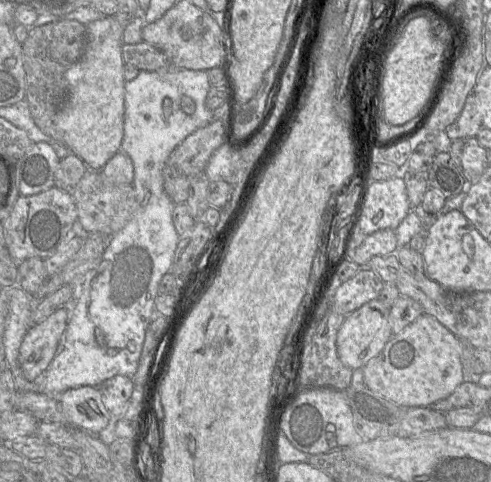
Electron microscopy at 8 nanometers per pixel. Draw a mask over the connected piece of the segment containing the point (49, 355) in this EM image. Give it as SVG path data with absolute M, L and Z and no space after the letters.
M70 305L58 308L43 321L29 328L19 348L18 362L24 377L33 381L58 352L70 318Z

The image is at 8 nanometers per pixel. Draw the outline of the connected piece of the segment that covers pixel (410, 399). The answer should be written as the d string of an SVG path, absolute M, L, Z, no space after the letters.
M422 314L401 333L393 335L384 349L362 369L367 388L403 409L430 407L448 398L460 384L465 382L459 338L428 314Z

